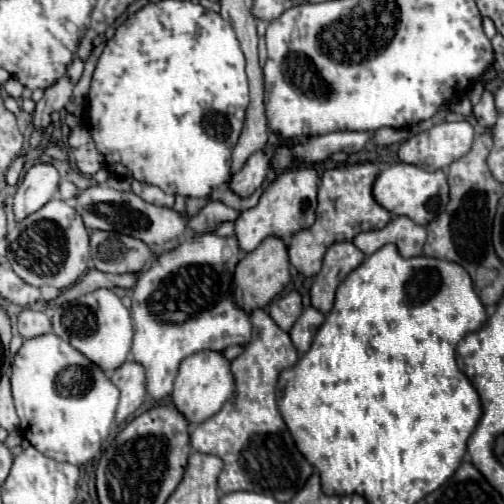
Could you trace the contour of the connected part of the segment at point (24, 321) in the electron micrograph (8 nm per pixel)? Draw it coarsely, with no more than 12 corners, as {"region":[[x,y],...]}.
{"region":[[25,308],[17,328],[23,338],[35,338],[53,330],[43,310]]}

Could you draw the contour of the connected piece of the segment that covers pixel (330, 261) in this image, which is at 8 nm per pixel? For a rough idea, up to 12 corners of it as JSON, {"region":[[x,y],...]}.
{"region":[[353,242],[331,244],[311,286],[311,304],[327,314],[337,284],[365,254]]}

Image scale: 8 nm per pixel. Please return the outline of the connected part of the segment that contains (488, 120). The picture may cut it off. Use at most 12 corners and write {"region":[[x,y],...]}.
{"region":[[483,92],[479,104],[473,108],[481,126],[491,128],[497,112],[493,94]]}

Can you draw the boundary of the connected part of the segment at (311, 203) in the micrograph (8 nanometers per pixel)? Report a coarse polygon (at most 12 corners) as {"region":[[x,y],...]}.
{"region":[[293,166],[235,222],[241,250],[315,220],[319,176]]}

